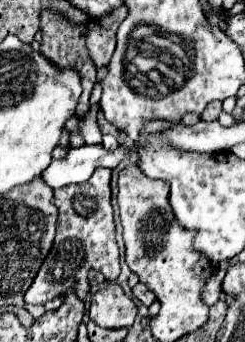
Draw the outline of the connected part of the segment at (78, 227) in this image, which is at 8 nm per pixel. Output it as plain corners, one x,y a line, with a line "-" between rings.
97,167
95,173
77,185
61,187
53,193
55,207
59,209
57,231
53,239
53,249
49,257
41,263
33,285
25,293
25,301
31,305
43,305
55,297
63,297
69,289
77,293
77,297
85,299
89,293
87,273
91,269
105,275
107,281
115,281
119,275
119,249
115,243
115,223
113,223
113,207
111,207
111,169

